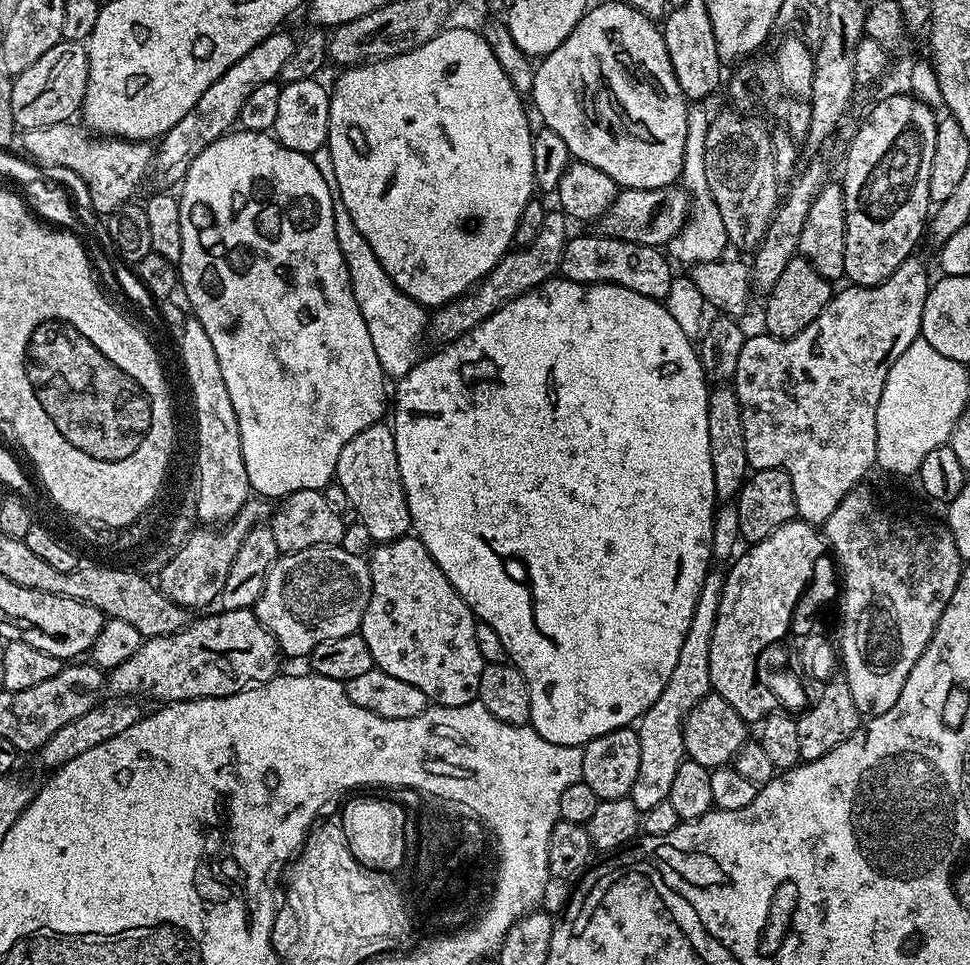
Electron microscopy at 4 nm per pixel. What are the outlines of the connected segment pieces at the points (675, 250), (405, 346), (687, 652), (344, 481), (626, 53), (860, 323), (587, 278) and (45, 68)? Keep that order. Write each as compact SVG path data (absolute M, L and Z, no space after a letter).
M700 102L693 103L688 112L688 121L682 124L682 144L684 140L684 157L680 160L680 180L690 201L688 221L674 234L674 238L666 246L666 252L677 265L688 264L695 266L700 263L714 262L729 251L728 235L726 226L722 223L722 213L719 212L714 198L710 194L710 182L706 182L706 130L710 112L704 109L705 105Z
M327 146L311 153L311 157L314 166L318 166L318 174L322 174L330 190L330 198L334 206L334 234L338 234L338 250L342 250L344 265L350 274L354 302L358 302L358 310L366 322L366 330L370 330L370 342L374 342L374 354L378 354L378 362L385 377L404 376L422 356L419 344L424 332L426 336L426 309L423 304L414 302L414 298L398 290L398 286L394 286L390 274L382 270L382 262L378 262L378 254L370 250L370 242L366 242L366 238L362 238L362 230L354 226L354 218L350 218L350 210L346 210L346 202L342 202L342 194L338 194L334 158L330 158L330 150Z
M710 570L706 574L704 585L698 590L698 602L694 602L694 618L690 618L690 630L686 630L686 638L682 638L682 651L666 682L666 690L658 694L658 702L654 702L654 706L650 706L650 710L646 710L638 721L636 733L642 746L642 755L638 761L638 778L634 778L630 799L641 814L654 810L658 802L668 799L670 785L674 783L674 773L686 759L684 720L688 717L688 711L712 692L710 638L714 638L714 622L718 618L718 602L722 602L724 578L723 571Z
M384 422L371 424L346 442L342 454L338 454L336 459L334 480L337 485L340 483L345 498L352 503L365 534L372 542L397 540L409 535L412 519L400 481L396 433L389 425L387 428Z
M627 2L589 7L573 32L557 49L543 57L535 65L535 70L531 103L536 103L546 127L566 142L573 158L598 166L598 170L618 186L625 181L639 181L636 180L639 176L652 176L659 164L667 162L667 154L660 151L664 143L672 144L675 140L677 143L678 140L676 104L672 101L674 88L671 83L652 83L659 76L665 76L668 82L674 81L674 68L670 66L664 33L653 17L631 8Z
M919 255L908 257L890 278L886 278L881 284L875 284L872 288L859 286L847 286L835 293L832 300L806 330L802 330L797 336L791 336L788 340L780 340L777 336L759 334L749 335L742 346L742 354L738 354L738 370L734 377L736 397L742 410L742 434L746 442L746 458L749 469L757 468L781 468L786 474L790 474L790 482L796 487L796 515L807 524L823 526L828 521L830 514L838 510L838 502L850 494L861 483L860 480L876 464L876 447L878 446L878 402L882 398L882 386L886 386L886 374L890 374L890 366L898 362L898 354L910 346L920 336L922 326L922 310L926 306L926 298L930 287L928 280L928 268L919 260Z
M576 236L569 239L562 254L559 275L579 284L617 284L626 290L646 294L646 298L667 301L674 268L669 257L659 248L626 242L613 236Z
M61 39L34 66L15 73L10 94L12 117L17 129L45 128L66 124L84 107L86 82L88 81L88 50L83 43Z

